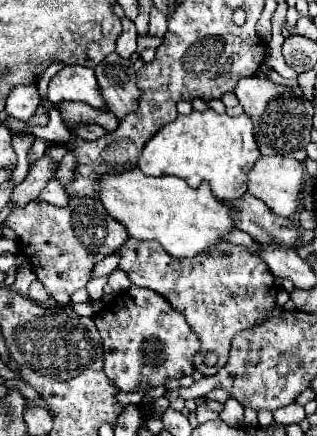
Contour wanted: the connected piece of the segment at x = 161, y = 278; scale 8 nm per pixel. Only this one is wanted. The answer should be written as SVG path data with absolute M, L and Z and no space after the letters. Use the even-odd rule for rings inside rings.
M128 239L118 249L118 255L118 269L122 269L128 275L132 285L160 293L180 313L186 315L188 325L194 333L198 333L202 341L202 347L194 359L194 367L206 377L214 375L226 363L232 337L238 331L250 329L258 321L264 321L266 313L276 307L274 299L278 287L274 275L270 273L266 263L250 255L240 245L222 243L214 259L206 259L206 255L196 255L194 259L174 259L172 255L166 255L166 251L158 247L158 243ZM208 353L218 355L218 363L212 367L204 363L204 357Z

